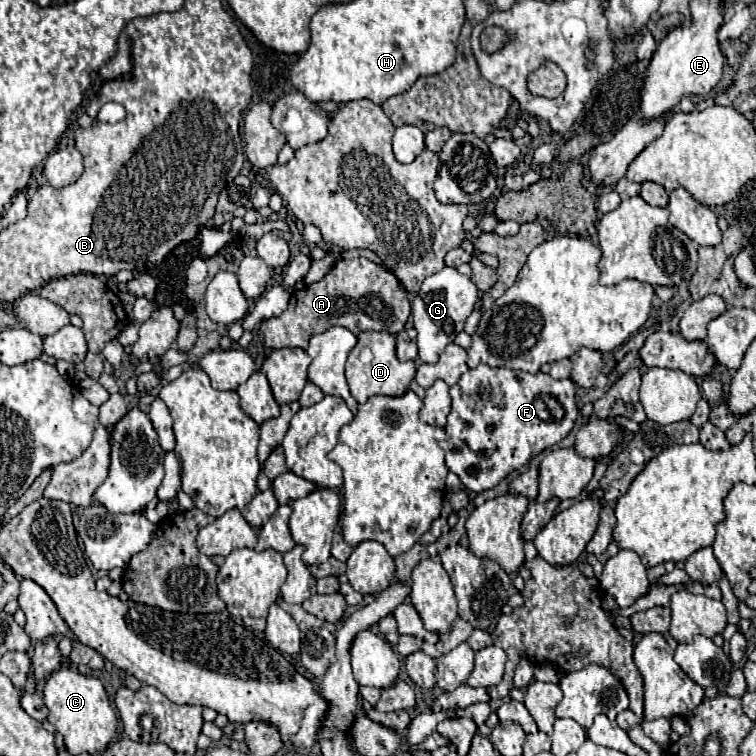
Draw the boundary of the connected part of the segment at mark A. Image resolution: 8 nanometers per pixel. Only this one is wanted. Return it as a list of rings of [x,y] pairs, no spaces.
[[[342,258],[330,268],[330,272],[322,280],[302,290],[296,290],[290,296],[288,308],[280,316],[264,320],[260,324],[260,332],[268,348],[306,348],[310,336],[324,332],[326,328],[332,328],[332,326],[344,326],[354,334],[364,332],[364,330],[386,330],[386,332],[398,334],[406,326],[408,318],[410,318],[410,302],[398,278],[390,270],[386,270],[384,266],[368,258]]]

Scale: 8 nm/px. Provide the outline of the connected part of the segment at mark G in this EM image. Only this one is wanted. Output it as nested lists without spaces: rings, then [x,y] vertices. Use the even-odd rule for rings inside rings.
[[[444,266],[440,272],[428,276],[422,282],[420,292],[412,300],[412,318],[414,328],[418,332],[418,354],[420,362],[434,364],[438,362],[438,354],[454,342],[454,338],[464,330],[466,318],[472,314],[478,300],[478,288],[470,276],[460,274],[456,268]]]

